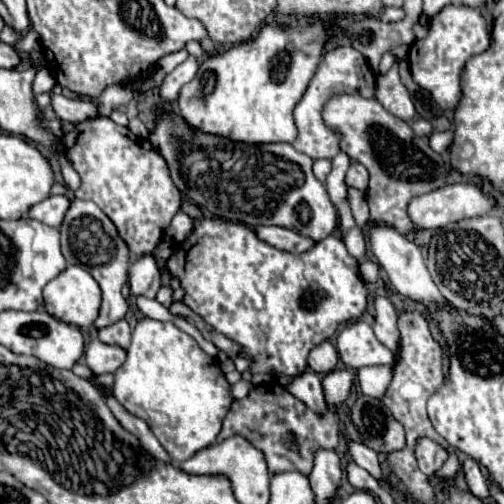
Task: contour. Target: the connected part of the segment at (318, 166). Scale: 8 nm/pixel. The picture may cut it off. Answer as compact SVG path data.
M315 160L315 164L313 164L313 174L315 174L315 178L317 178L319 182L325 182L329 170L331 170L331 162L329 162L329 160Z

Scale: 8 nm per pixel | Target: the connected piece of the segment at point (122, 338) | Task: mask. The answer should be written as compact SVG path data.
M119 320L107 328L101 328L99 330L99 340L105 342L105 344L111 344L111 346L119 346L123 350L129 348L131 344L131 328L125 320Z

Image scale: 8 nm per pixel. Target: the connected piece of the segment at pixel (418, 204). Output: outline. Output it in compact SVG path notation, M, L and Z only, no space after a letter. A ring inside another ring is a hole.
M449 184L443 188L437 188L433 192L427 192L423 196L415 196L409 202L409 218L411 222L421 228L421 230L433 230L433 228L443 228L451 222L463 220L463 218L473 218L473 216L485 216L493 210L495 200L485 196L477 186L473 184Z

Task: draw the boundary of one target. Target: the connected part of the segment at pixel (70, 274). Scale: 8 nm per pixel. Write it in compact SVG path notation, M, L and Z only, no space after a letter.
M67 266L57 278L53 278L45 288L43 288L43 298L45 298L45 310L73 326L91 326L99 314L101 306L101 288L95 284L95 278L83 270L81 266Z

